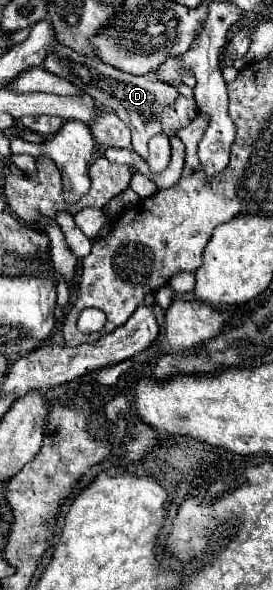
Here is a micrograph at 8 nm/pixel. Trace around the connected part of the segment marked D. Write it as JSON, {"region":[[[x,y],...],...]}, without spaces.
{"region":[[[55,46],[47,60],[43,62],[45,70],[69,80],[71,84],[75,84],[81,92],[89,94],[95,102],[99,102],[101,106],[113,110],[131,130],[133,136],[133,150],[147,160],[147,140],[155,134],[161,132],[161,114],[165,108],[173,106],[173,100],[179,96],[177,88],[171,84],[163,84],[157,80],[151,80],[151,76],[131,76],[125,74],[121,70],[115,70],[103,62],[99,62],[97,58],[91,56],[81,56],[75,50],[67,48],[67,46]]]}

